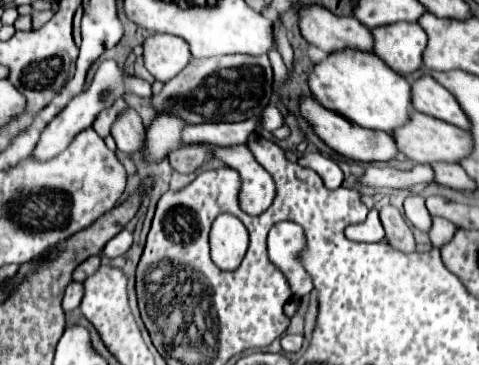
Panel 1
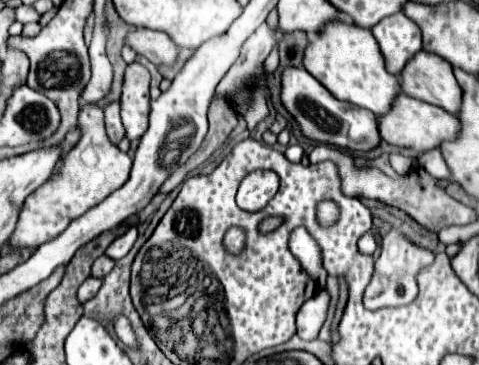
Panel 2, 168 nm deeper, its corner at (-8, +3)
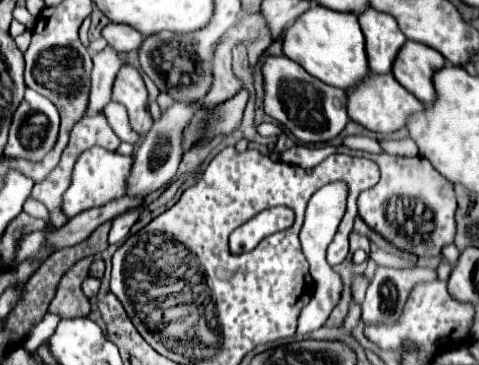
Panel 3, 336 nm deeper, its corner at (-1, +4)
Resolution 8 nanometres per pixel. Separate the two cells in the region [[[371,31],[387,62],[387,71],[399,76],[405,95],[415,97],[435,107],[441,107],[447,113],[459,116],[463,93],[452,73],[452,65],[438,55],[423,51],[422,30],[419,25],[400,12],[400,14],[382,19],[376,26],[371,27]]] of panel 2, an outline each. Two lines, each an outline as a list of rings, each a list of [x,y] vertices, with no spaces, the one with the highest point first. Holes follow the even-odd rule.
[[[403,12],[382,19],[371,31],[387,62],[387,71],[396,76],[403,74],[408,62],[423,50],[420,26]]]
[[[419,51],[399,76],[403,92],[459,116],[463,93],[452,69],[452,65],[440,56]]]

